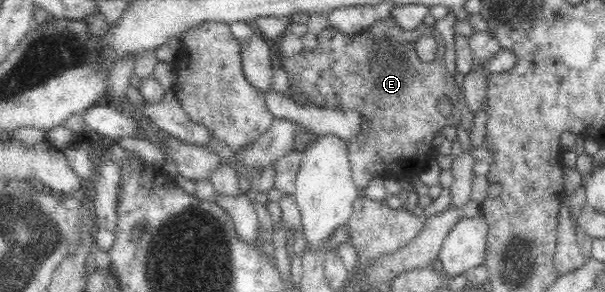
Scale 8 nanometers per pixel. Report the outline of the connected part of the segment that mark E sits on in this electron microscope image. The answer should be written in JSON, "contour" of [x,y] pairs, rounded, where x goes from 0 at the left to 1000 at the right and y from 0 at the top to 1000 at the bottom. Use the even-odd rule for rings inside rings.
{"contour":[[[641,62],[615,82],[612,103],[582,116],[569,116],[550,96],[539,92],[526,113],[526,158],[519,171],[499,171],[493,185],[464,192],[461,233],[473,250],[476,288],[468,308],[468,329],[483,339],[489,318],[501,322],[506,360],[524,363],[542,377],[585,377],[593,404],[602,404],[608,425],[608,452],[593,435],[585,476],[572,476],[577,521],[580,599],[593,651],[618,606],[628,596],[643,603],[668,603],[668,582],[691,582],[704,568],[714,524],[717,466],[737,428],[759,428],[777,452],[783,390],[767,370],[764,298],[754,291],[749,260],[739,247],[734,219],[736,140],[731,120],[702,79],[688,103],[664,103]],[[696,123],[716,123],[724,147],[724,171],[716,209],[701,216],[688,185],[686,154]],[[727,342],[742,342],[745,387],[734,394],[724,366]]]}

